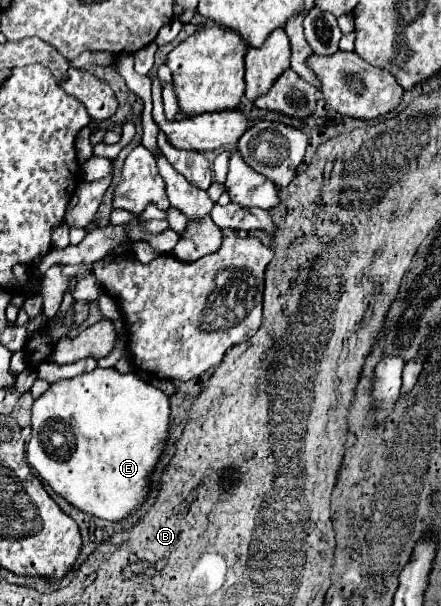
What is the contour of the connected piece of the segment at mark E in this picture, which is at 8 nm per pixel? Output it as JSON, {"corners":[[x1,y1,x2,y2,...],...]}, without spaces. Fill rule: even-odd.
{"corners":[[97,367,89,373,51,383,31,405,31,431,27,461,39,477,81,511,101,519,119,521,141,505,147,495,149,475,163,451,169,431,169,397,133,371,119,373,115,367]]}

